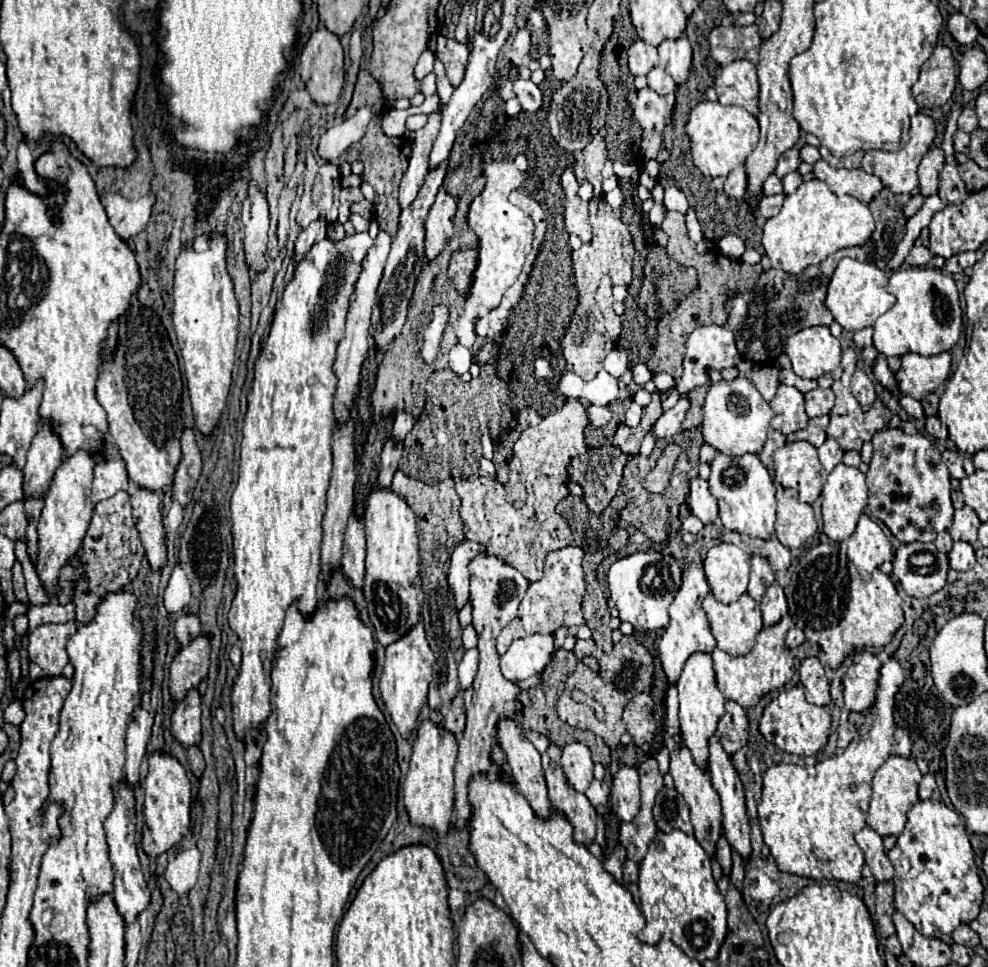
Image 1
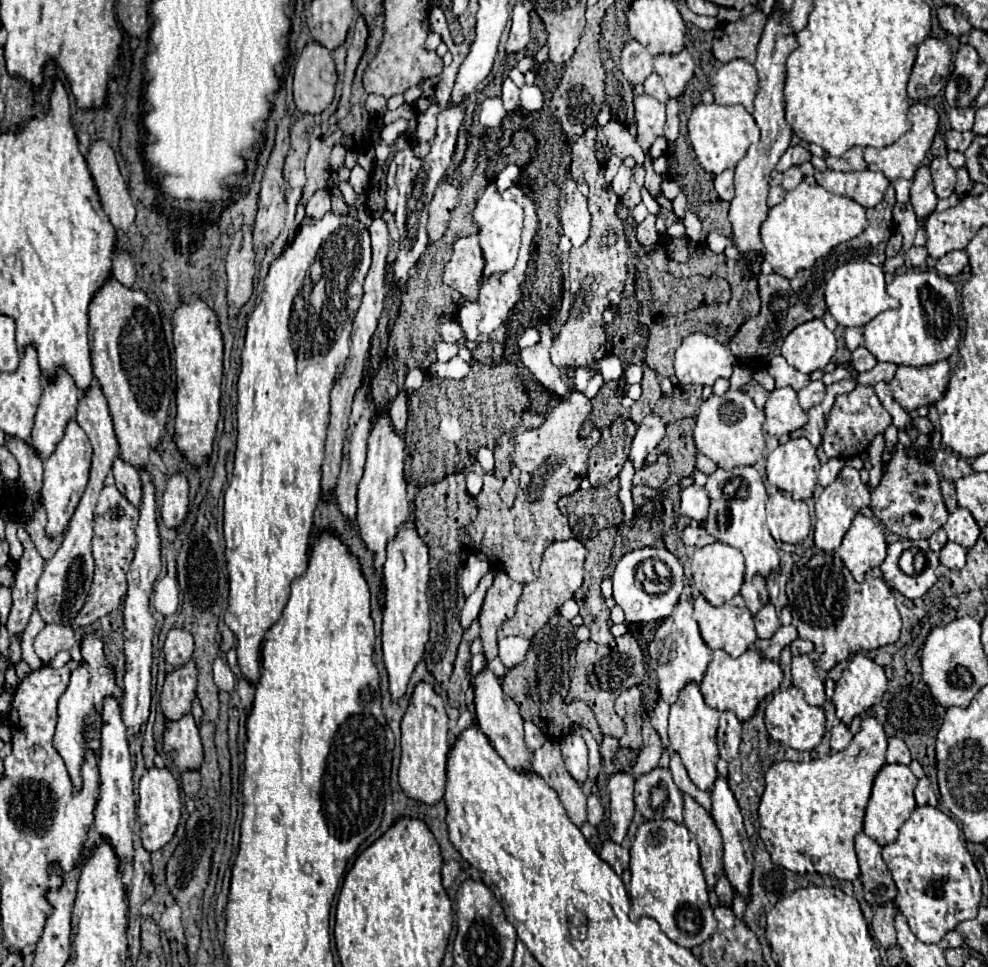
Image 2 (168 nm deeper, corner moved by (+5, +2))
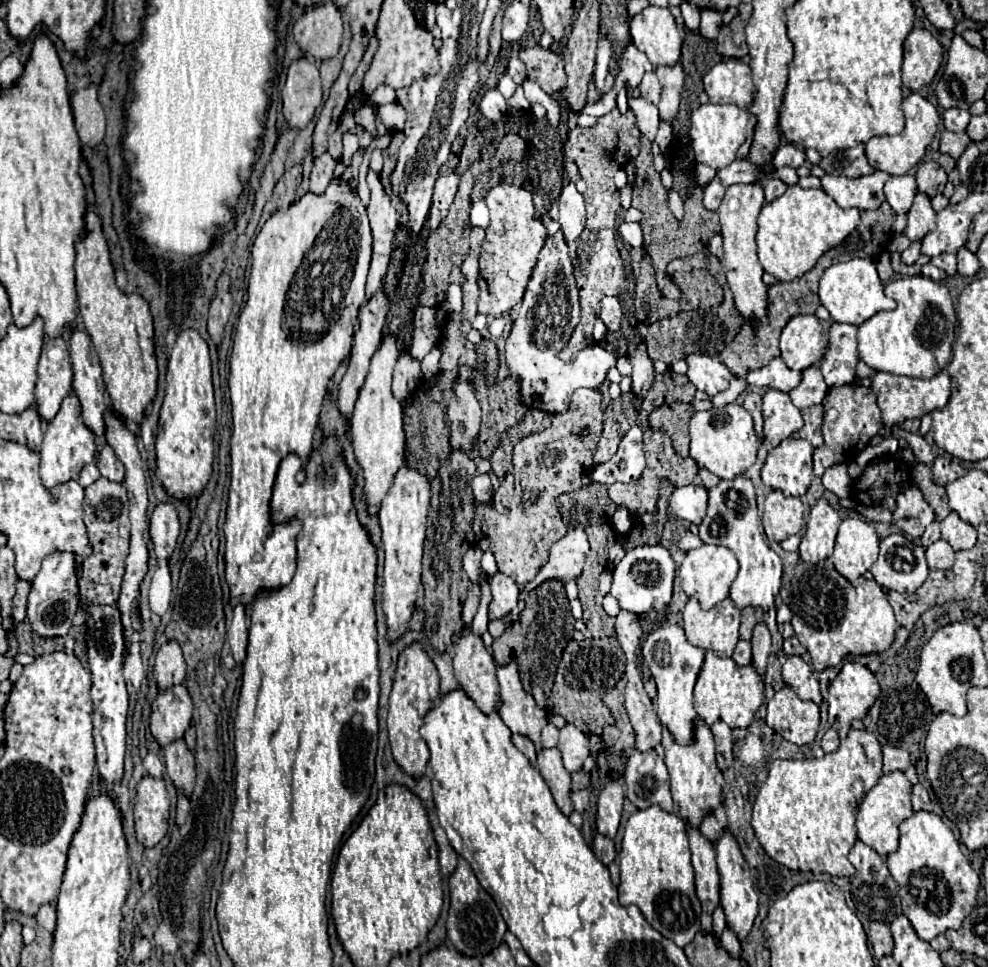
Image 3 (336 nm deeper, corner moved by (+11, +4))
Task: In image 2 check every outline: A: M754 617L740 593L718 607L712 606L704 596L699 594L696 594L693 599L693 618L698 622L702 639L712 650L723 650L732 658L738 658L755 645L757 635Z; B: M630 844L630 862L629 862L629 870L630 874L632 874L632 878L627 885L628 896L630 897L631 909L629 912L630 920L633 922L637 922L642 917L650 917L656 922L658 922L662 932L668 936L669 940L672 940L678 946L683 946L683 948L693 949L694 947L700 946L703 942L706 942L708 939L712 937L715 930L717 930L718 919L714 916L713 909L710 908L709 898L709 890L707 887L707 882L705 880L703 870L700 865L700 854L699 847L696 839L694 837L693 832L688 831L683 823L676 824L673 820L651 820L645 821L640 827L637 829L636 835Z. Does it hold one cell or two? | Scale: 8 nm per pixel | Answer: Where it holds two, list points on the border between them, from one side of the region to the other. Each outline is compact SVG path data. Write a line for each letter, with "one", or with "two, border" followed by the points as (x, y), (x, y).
A: one
B: one

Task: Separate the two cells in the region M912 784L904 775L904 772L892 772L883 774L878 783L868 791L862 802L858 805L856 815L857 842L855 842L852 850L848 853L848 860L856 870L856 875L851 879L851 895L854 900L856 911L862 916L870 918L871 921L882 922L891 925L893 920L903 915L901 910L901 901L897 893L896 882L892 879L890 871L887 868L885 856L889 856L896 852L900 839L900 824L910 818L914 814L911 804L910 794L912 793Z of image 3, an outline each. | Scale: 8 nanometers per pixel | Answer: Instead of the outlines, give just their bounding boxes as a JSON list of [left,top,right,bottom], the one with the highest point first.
[[855,772,914,857],[848,839,903,925]]

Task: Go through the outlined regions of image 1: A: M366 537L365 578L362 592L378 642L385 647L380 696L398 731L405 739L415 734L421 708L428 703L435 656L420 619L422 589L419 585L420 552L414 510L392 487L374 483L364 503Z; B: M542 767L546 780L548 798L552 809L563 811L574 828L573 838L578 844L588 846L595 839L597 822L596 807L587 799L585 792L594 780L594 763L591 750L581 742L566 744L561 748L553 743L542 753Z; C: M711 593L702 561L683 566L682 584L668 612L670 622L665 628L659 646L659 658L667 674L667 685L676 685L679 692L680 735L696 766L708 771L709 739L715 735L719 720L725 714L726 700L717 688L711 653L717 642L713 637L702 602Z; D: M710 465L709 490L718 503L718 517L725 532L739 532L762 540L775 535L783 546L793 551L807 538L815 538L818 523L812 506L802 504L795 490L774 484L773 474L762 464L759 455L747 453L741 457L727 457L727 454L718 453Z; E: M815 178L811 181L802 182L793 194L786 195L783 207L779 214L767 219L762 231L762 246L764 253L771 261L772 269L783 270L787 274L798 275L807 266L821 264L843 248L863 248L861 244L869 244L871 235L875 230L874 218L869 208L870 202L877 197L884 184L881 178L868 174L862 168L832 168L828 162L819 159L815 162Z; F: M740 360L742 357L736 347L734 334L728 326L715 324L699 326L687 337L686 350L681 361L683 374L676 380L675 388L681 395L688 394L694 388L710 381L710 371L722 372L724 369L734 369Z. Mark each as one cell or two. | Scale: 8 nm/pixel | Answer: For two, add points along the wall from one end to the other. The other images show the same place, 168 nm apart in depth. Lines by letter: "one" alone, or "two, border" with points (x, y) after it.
A: two, border (419, 618), (406, 632), (385, 647)
B: two, border (562, 748), (560, 758), (562, 772), (568, 783), (577, 791), (583, 793)
C: two, border (710, 655), (702, 652), (693, 653), (684, 663), (677, 685)
D: two, border (775, 484), (775, 518), (773, 522), (775, 534)
E: two, border (815, 177), (820, 179), (837, 195), (849, 193), (868, 204)
F: one

